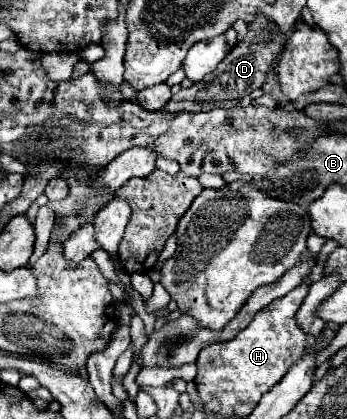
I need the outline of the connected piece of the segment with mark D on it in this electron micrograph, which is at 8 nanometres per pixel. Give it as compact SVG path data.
M256 16L256 20L252 24L248 24L248 34L220 62L220 68L216 68L216 72L204 76L202 82L194 82L190 88L182 88L178 94L174 94L170 98L170 102L160 112L186 112L186 110L188 112L206 112L212 108L236 106L244 96L258 90L266 82L266 76L270 72L276 72L278 58L284 52L284 42L286 42L286 34L280 32L280 28L276 28L272 24L272 20L268 20L264 16Z

